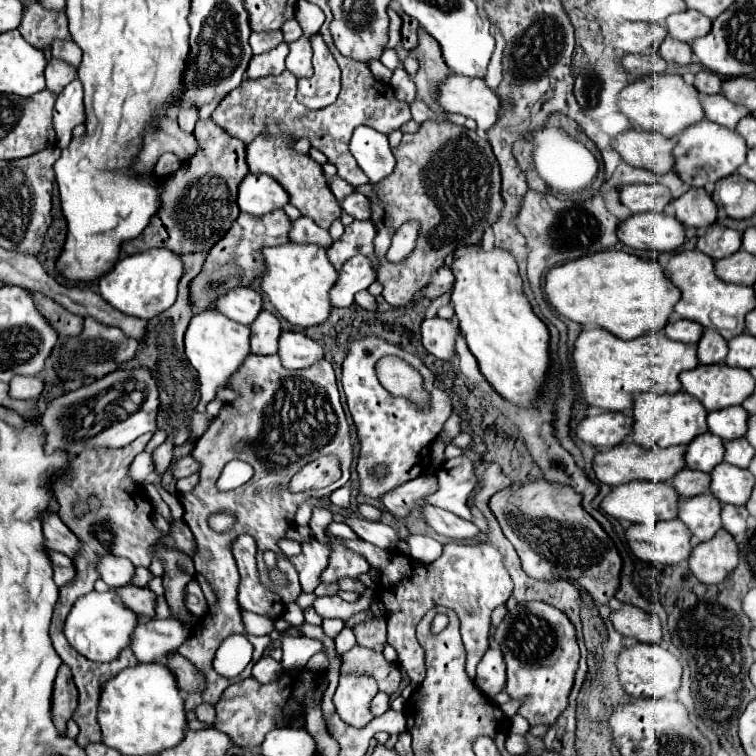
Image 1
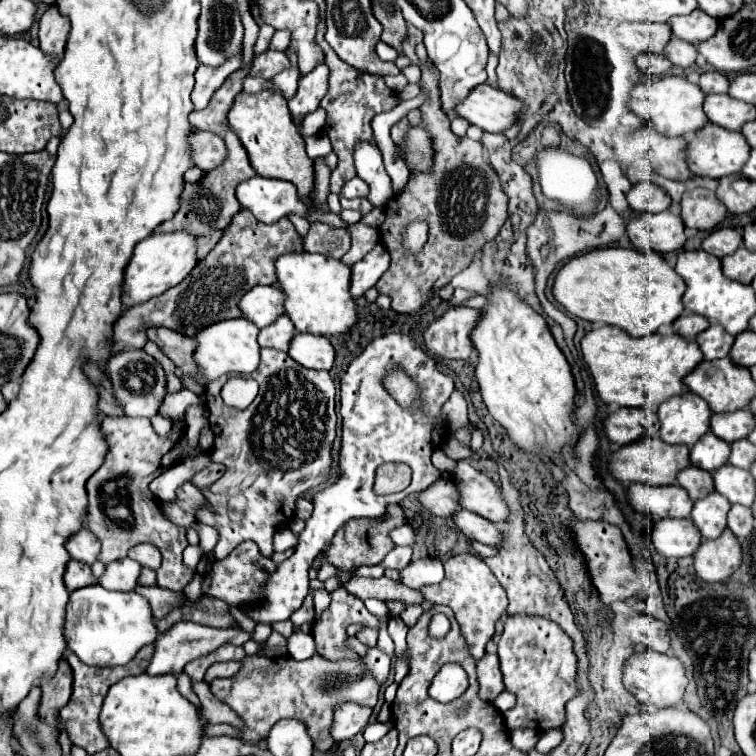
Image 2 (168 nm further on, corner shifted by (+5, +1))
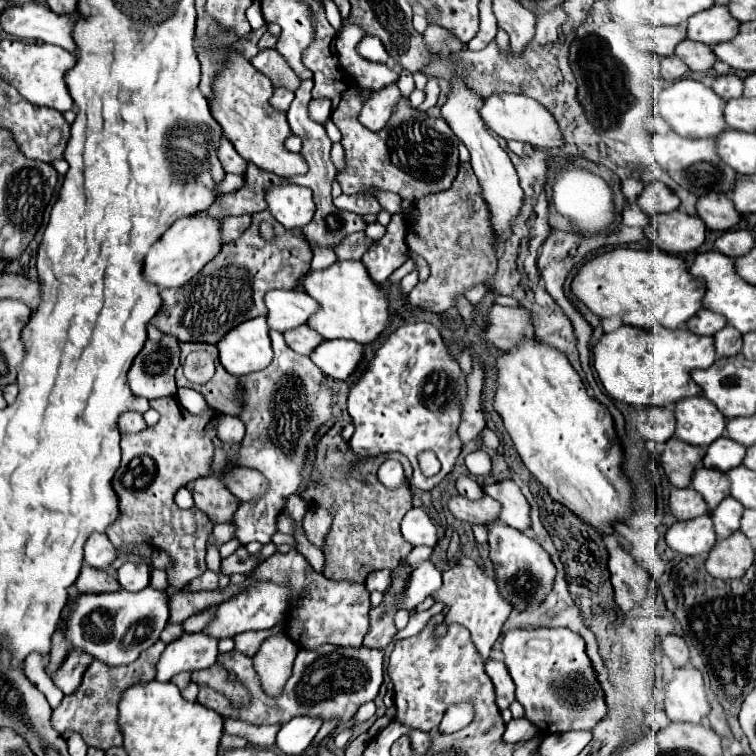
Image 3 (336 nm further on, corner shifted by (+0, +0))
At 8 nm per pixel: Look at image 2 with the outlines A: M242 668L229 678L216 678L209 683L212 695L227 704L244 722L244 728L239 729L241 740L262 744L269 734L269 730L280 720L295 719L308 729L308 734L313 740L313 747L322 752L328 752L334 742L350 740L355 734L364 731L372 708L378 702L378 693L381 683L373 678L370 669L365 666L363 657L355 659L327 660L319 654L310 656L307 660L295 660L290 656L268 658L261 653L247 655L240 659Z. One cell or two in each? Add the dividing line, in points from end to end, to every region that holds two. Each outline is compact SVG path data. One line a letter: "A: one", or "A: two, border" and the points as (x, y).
A: two, border (371, 708), (351, 701), (337, 706), (330, 727), (335, 741)

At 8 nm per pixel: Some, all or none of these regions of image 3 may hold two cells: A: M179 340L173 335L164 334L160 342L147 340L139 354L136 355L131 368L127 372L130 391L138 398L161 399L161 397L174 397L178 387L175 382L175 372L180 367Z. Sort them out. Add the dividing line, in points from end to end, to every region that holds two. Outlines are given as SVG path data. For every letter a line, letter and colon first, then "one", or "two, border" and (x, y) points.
A: one

